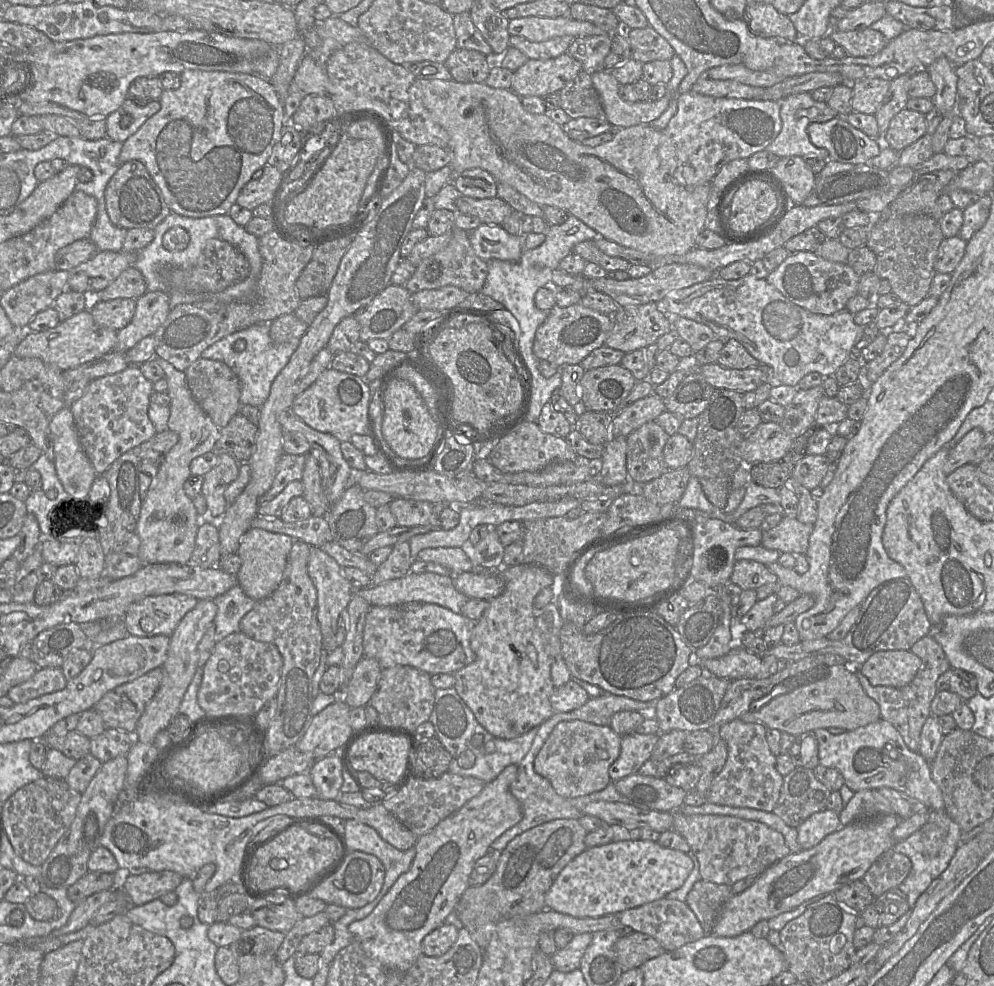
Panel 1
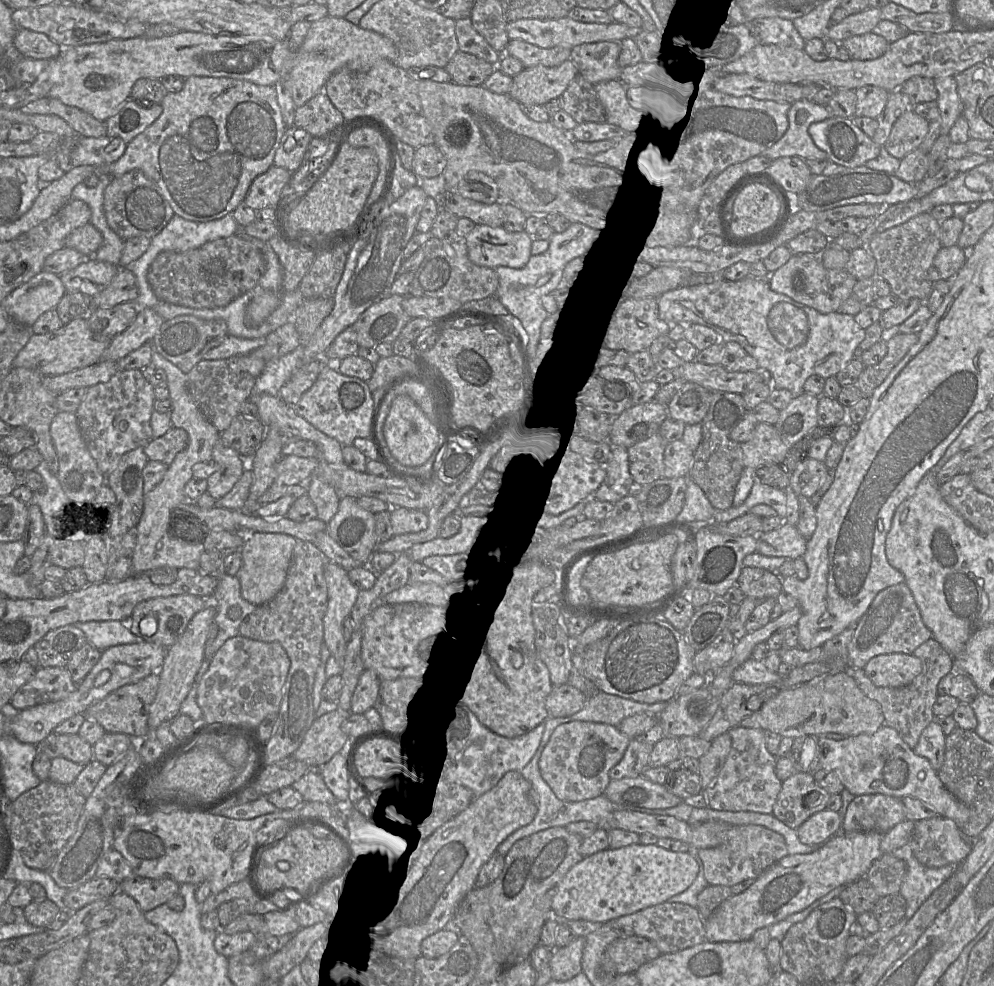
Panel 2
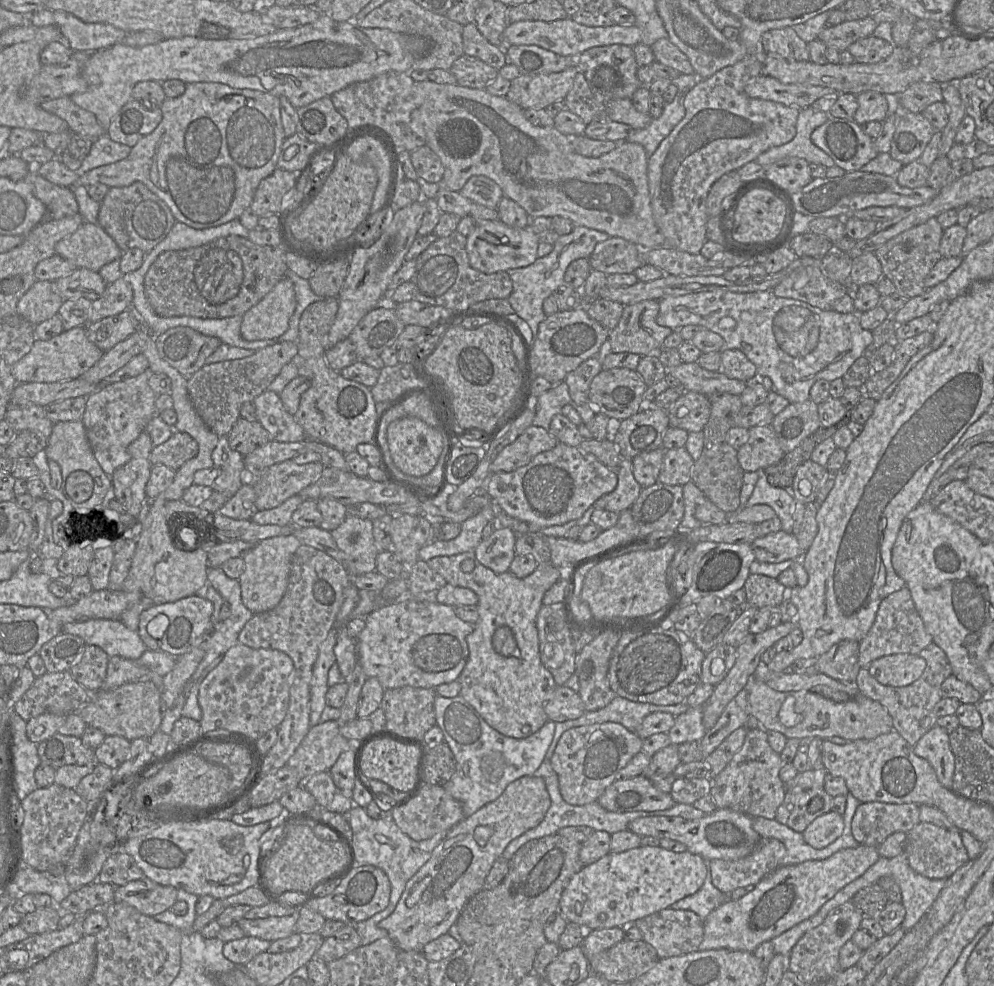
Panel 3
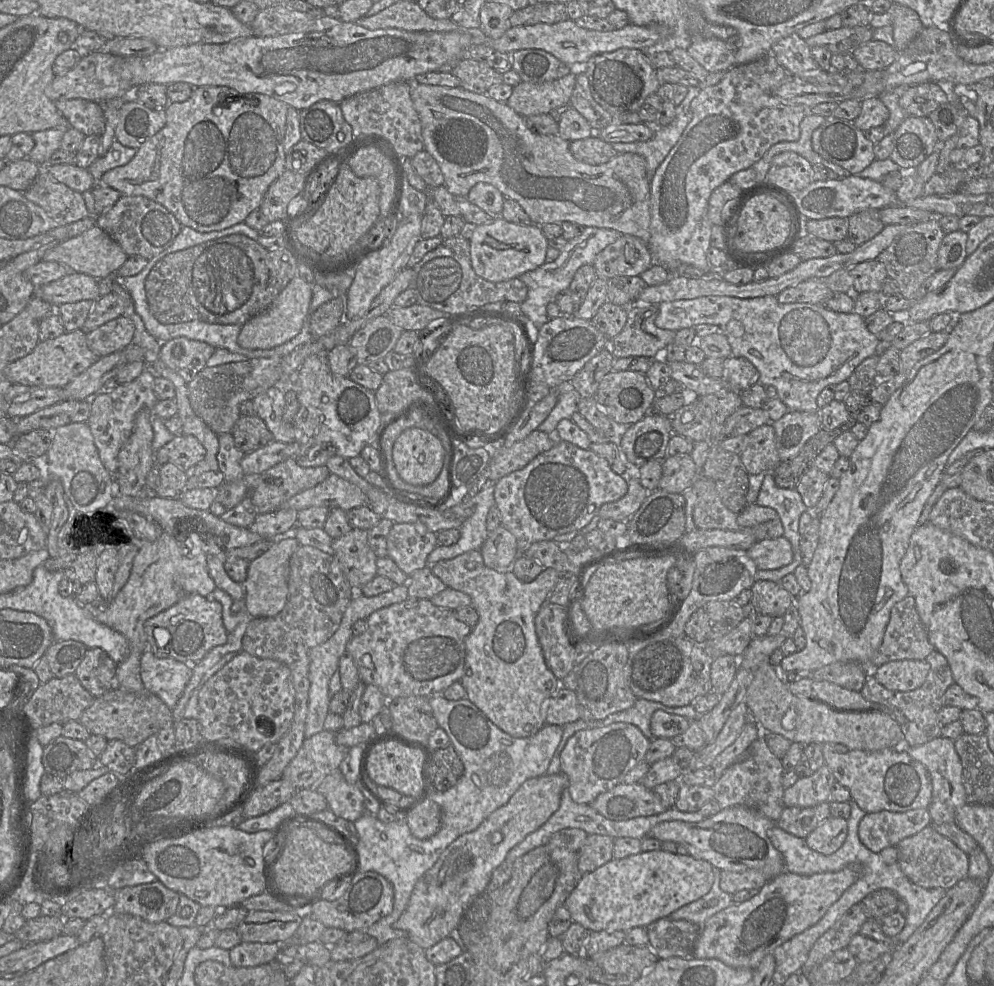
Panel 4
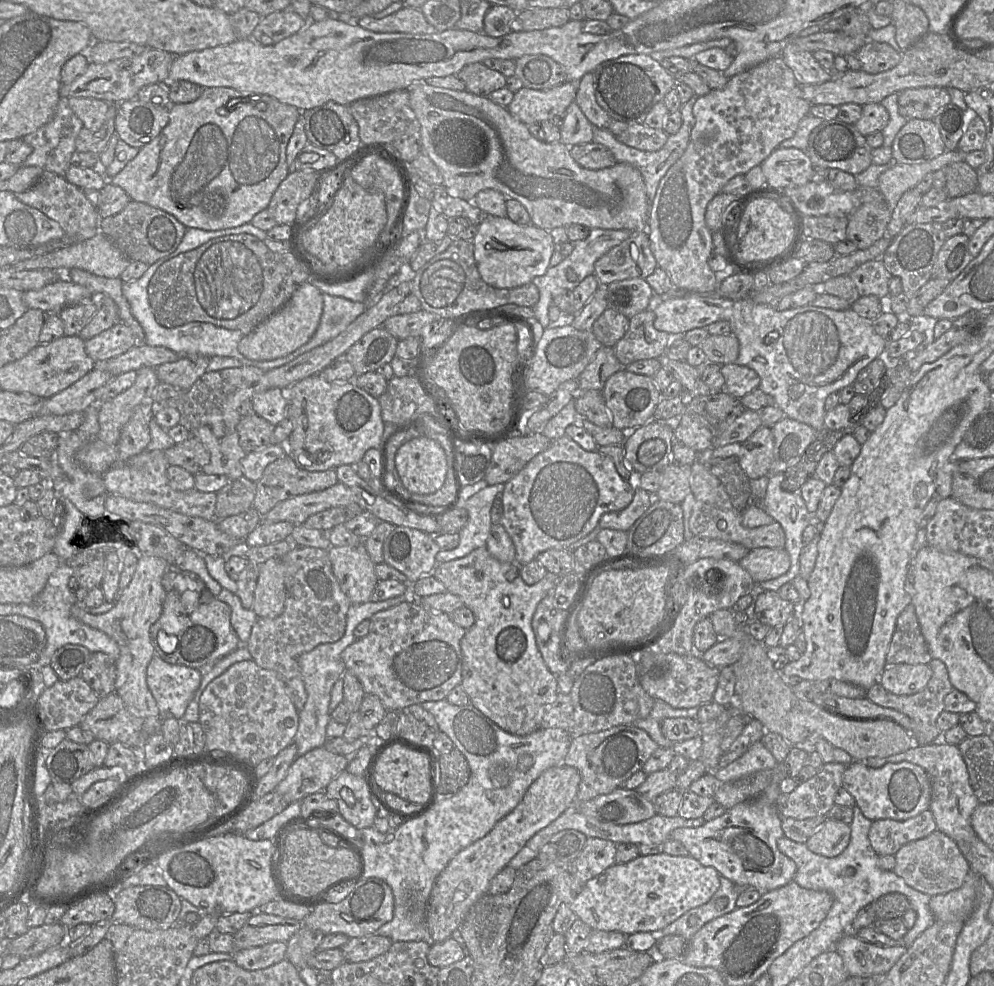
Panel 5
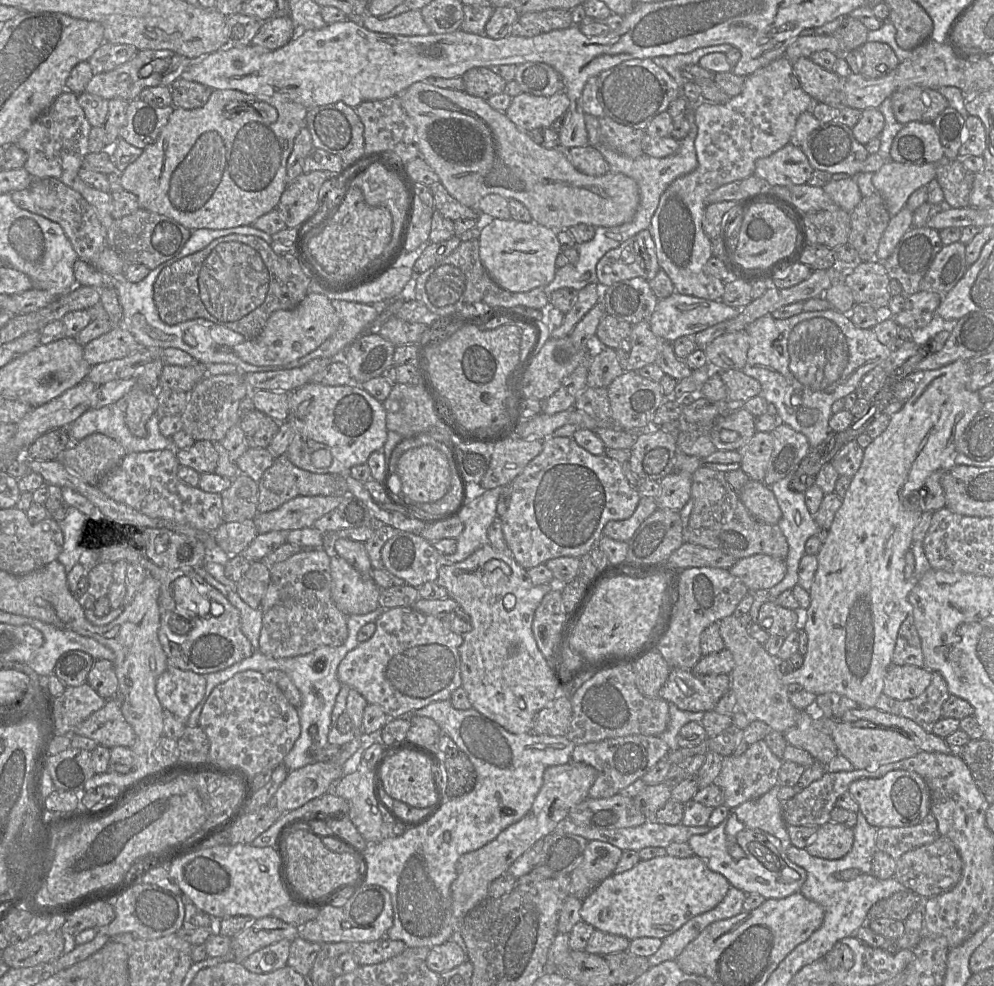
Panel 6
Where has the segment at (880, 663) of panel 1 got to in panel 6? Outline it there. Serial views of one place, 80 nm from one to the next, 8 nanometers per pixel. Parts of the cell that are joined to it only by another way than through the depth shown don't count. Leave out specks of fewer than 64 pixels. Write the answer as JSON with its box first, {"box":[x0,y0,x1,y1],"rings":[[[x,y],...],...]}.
{"box":[883,665,932,700],"rings":[[[892,665],[884,678],[883,693],[897,700],[920,696],[930,685],[932,672],[915,665]]]}

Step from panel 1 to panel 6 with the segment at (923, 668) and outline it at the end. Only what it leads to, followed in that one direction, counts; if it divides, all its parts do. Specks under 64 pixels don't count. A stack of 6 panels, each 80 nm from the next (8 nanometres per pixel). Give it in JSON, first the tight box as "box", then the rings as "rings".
{"box":[875,671,949,733],"rings":[[[932,671],[931,683],[920,696],[897,700],[882,693],[875,707],[883,712],[909,718],[931,733],[934,724],[943,717],[942,706],[949,696],[944,677],[939,672]]]}

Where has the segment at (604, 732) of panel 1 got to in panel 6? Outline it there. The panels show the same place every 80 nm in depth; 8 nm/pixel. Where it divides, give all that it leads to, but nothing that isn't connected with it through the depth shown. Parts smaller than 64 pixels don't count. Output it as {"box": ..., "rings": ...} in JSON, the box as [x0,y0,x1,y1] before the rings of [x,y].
{"box":[571,734,670,798],"rings":[[[635,734],[576,745],[571,761],[591,765],[598,771],[588,797],[608,798],[620,793],[622,789],[642,778],[659,760],[667,757],[670,751],[669,746],[660,736]]]}

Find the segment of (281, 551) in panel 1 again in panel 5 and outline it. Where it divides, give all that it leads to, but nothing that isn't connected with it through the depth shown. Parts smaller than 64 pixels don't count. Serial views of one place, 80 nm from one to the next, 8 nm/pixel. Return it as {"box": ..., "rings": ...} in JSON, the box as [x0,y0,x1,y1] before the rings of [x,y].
{"box":[252,558,285,618],"rings":[[[271,558],[259,565],[252,610],[259,618],[274,618],[285,608],[284,567],[278,558]]]}

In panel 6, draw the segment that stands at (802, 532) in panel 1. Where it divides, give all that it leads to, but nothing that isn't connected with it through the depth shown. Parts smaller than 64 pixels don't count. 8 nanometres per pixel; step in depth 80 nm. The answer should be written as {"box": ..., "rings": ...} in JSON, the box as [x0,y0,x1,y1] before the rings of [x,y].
{"box":[729,554,787,593],"rings":[[[756,554],[738,560],[729,570],[751,593],[766,591],[782,581],[787,567],[783,560]]]}

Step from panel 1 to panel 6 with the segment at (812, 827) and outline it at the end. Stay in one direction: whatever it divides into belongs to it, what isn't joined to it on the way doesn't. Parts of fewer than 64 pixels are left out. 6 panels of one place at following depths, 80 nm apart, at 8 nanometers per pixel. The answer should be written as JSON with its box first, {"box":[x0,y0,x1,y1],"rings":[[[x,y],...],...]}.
{"box":[806,821,853,860],"rings":[[[829,821],[818,828],[806,850],[812,856],[836,860],[844,857],[851,850],[853,842],[853,828]]]}

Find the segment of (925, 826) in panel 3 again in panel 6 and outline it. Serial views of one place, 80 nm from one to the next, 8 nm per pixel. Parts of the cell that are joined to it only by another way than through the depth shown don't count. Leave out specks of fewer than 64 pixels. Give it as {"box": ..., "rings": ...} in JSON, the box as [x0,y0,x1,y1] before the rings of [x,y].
{"box":[894,836,963,899],"rings":[[[940,836],[930,844],[920,846],[904,853],[896,860],[894,877],[905,887],[922,899],[945,893],[955,887],[961,879],[963,862],[953,842]]]}

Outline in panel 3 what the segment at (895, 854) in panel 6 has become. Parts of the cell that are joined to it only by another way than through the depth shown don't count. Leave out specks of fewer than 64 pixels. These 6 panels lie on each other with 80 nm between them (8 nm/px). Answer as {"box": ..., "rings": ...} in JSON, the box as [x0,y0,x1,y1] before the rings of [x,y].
{"box":[852,802,920,848],"rings":[[[863,802],[853,816],[852,833],[859,844],[878,848],[891,834],[911,831],[920,823],[919,814],[914,803]]]}

